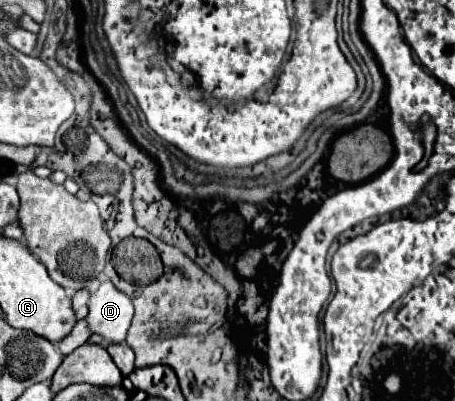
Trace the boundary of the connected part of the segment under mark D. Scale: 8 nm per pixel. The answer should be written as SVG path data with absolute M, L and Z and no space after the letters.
M112 281L100 283L90 295L88 323L92 333L100 333L108 343L120 343L126 339L126 331L132 323L134 307L128 295L118 291Z

